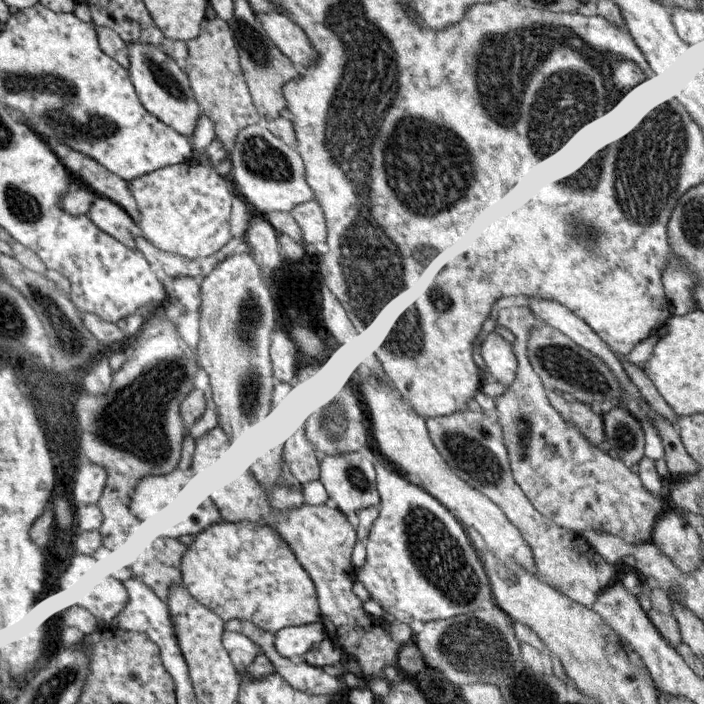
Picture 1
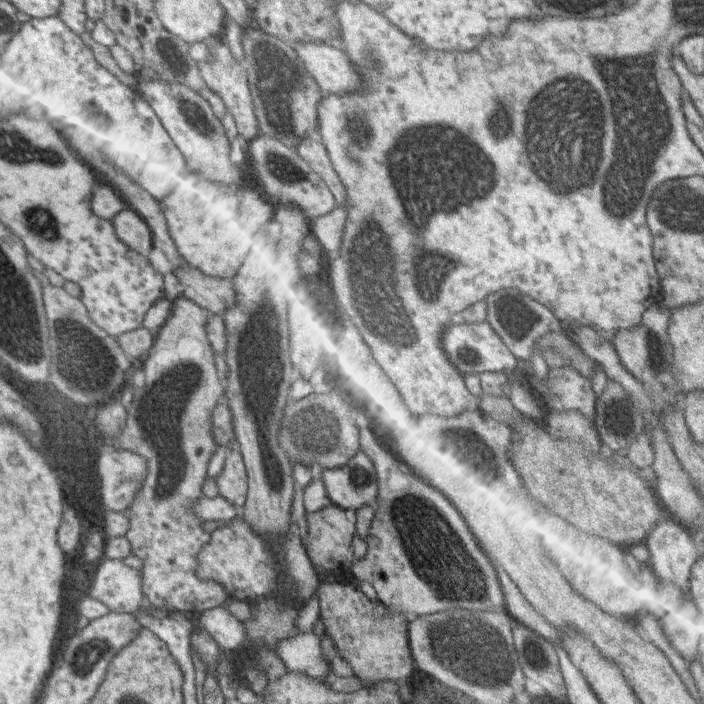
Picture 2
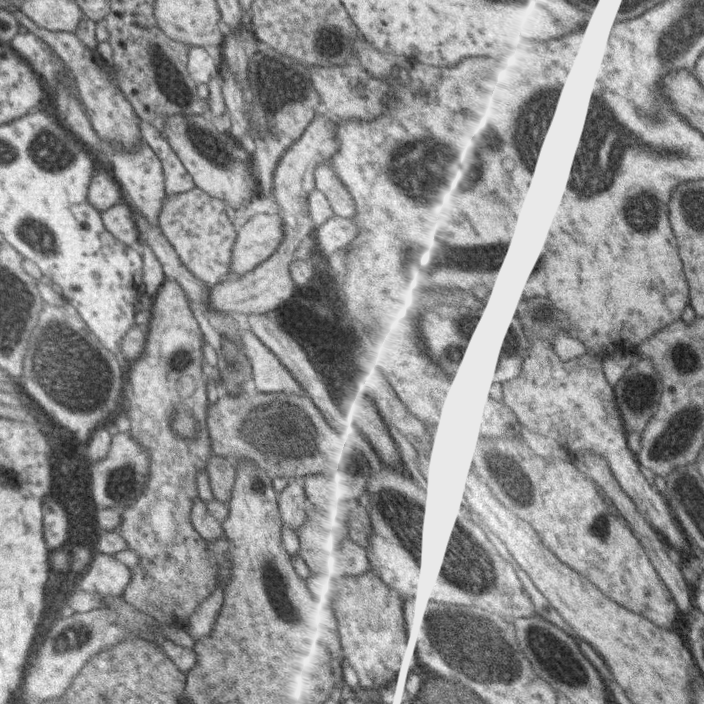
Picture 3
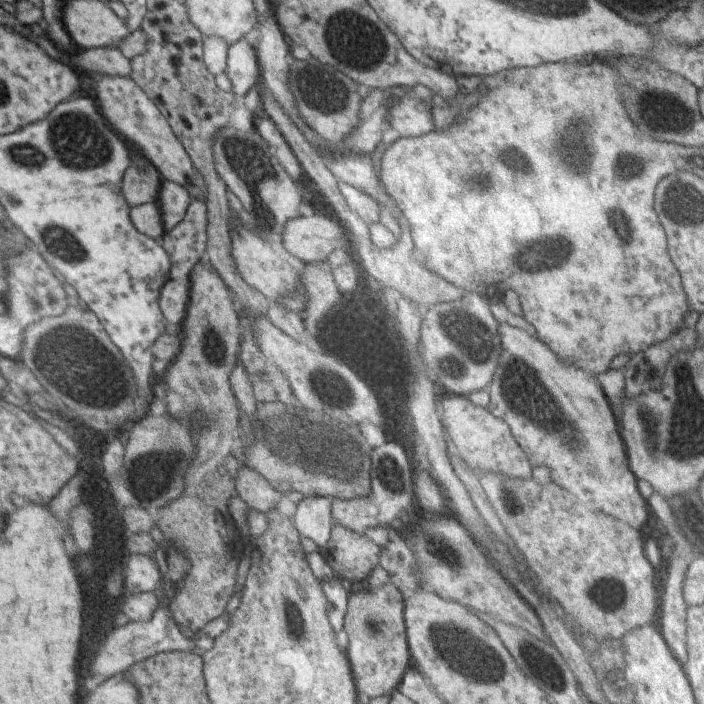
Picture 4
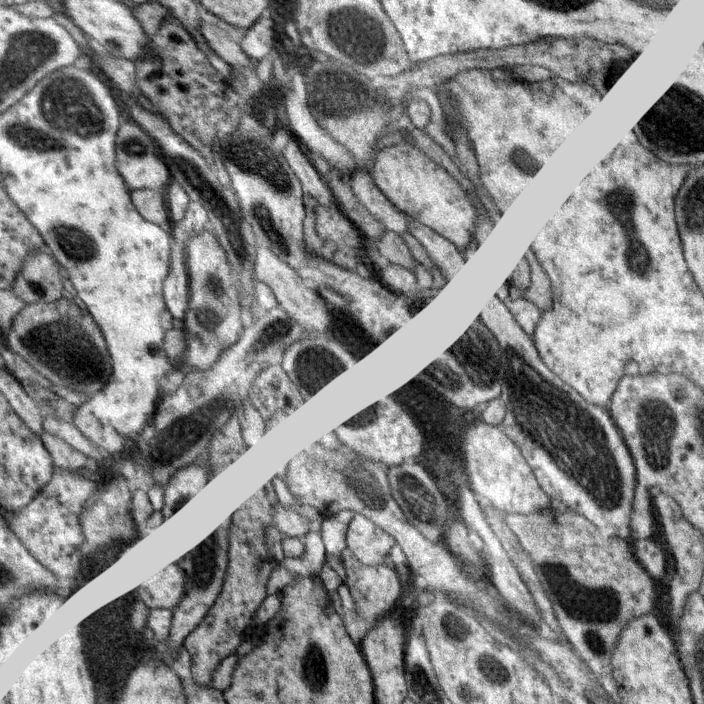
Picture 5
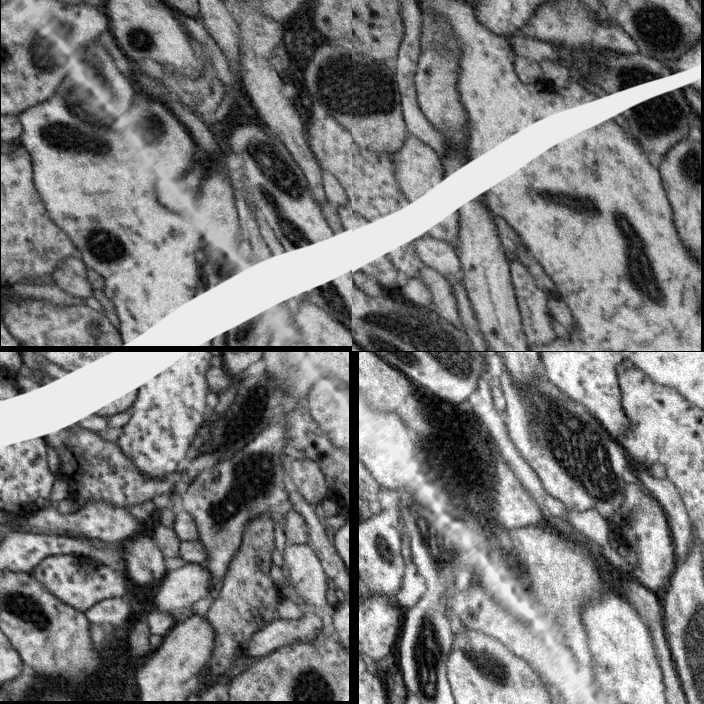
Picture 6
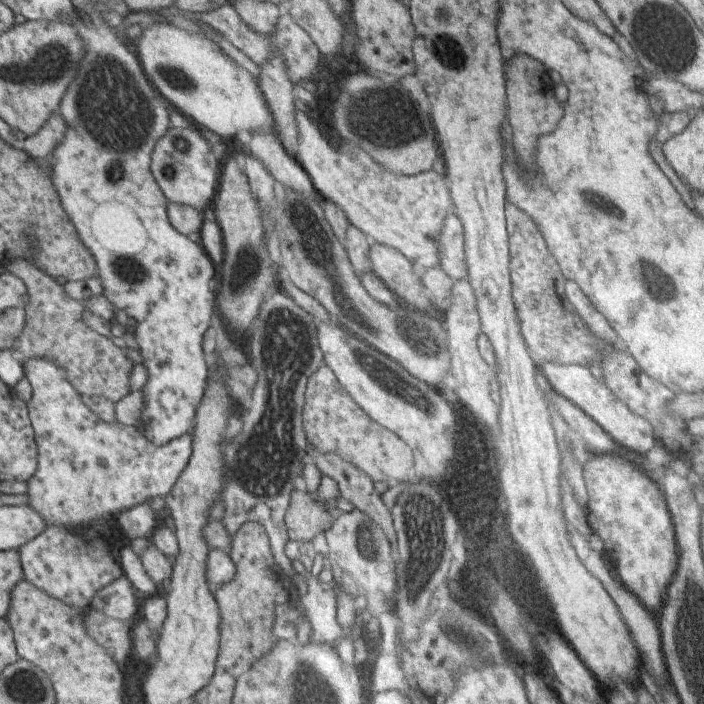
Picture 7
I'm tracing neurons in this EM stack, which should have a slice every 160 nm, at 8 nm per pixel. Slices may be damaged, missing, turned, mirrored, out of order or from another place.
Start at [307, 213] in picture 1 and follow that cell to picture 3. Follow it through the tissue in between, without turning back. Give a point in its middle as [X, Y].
[336, 233]

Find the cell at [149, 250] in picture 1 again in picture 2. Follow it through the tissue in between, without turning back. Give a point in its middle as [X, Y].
[215, 294]

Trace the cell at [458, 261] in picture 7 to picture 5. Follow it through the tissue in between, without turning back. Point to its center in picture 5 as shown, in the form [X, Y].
[364, 190]

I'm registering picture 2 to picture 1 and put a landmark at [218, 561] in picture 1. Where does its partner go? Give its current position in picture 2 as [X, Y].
[214, 554]

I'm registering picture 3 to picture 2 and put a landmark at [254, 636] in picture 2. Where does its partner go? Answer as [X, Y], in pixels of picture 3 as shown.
[239, 636]

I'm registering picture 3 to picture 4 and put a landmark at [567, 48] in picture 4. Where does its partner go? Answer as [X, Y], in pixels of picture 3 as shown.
[553, 38]

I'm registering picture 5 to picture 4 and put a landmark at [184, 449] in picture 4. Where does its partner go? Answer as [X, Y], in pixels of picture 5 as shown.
[172, 437]

